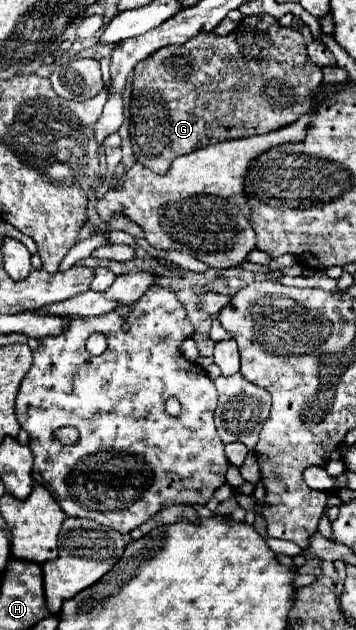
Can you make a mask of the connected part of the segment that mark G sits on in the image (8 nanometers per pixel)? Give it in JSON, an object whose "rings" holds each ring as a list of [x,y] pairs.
{"rings":[[[250,17],[226,37],[210,31],[198,33],[182,45],[162,47],[134,69],[130,137],[136,161],[154,173],[166,173],[170,163],[180,155],[220,141],[262,135],[286,127],[312,107],[320,85],[322,69],[308,59],[302,33],[280,27],[276,19],[260,23],[260,17]]]}

